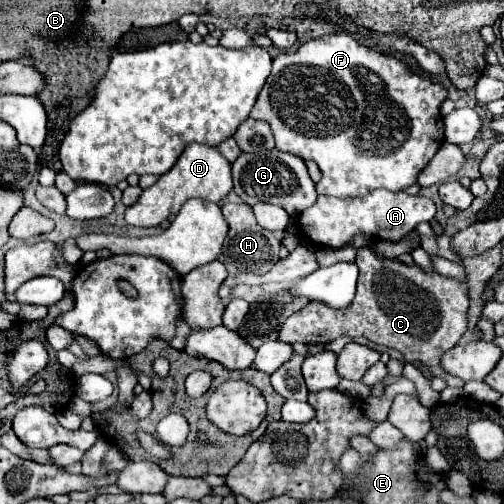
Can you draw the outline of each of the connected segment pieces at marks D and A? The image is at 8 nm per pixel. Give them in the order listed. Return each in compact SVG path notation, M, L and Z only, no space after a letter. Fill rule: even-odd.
M188 143L182 155L178 157L178 161L174 163L174 167L168 173L164 173L152 187L144 189L140 199L126 209L124 219L128 225L134 227L154 227L160 225L170 215L176 215L188 199L200 197L206 201L220 203L226 199L232 187L234 183L230 175L230 161L216 147L202 145L202 143Z
M376 189L358 199L338 199L338 197L318 195L316 203L300 213L298 227L308 237L306 239L308 243L330 247L330 249L344 249L356 235L370 235L370 237L380 235L380 239L384 241L402 241L416 229L418 223L432 221L434 215L436 215L436 205L428 197L422 195L412 197L404 191L392 193L386 189ZM314 237L322 237L322 239L314 239Z

